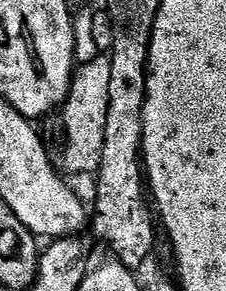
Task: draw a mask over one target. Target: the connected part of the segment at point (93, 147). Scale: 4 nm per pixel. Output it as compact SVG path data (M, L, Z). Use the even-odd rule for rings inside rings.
M97 54L90 62L79 65L72 73L68 98L62 105L64 112L64 168L68 172L95 173L102 158L102 138L106 138L106 110L110 106L110 70L112 58Z

